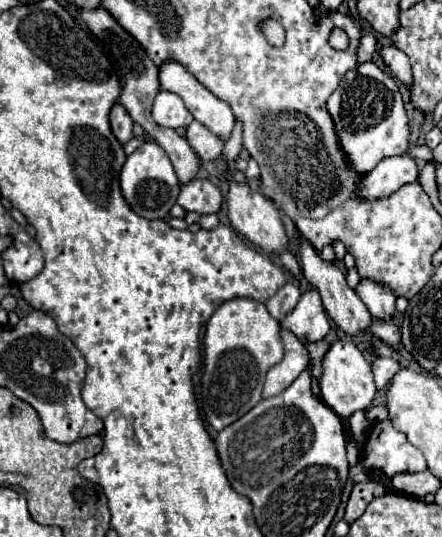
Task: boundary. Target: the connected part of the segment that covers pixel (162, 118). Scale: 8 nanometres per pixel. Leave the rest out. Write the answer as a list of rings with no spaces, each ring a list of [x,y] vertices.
[[[160,91],[156,95],[154,107],[152,107],[152,117],[158,125],[172,127],[172,129],[188,127],[188,123],[194,121],[194,117],[186,109],[182,97],[176,93],[170,93],[170,91]]]

